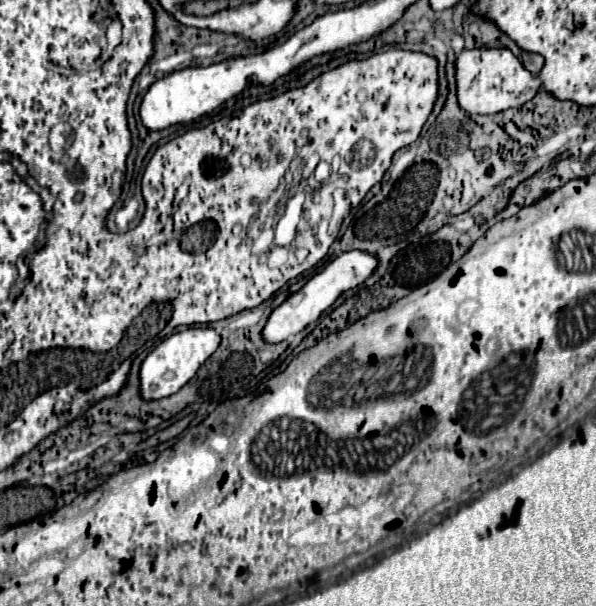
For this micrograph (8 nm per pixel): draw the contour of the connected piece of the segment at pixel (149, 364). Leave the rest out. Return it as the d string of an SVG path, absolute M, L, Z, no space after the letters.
M188 328L160 342L140 364L138 376L140 376L142 400L150 402L176 394L196 374L196 370L212 356L218 344L220 344L220 336L212 328Z

